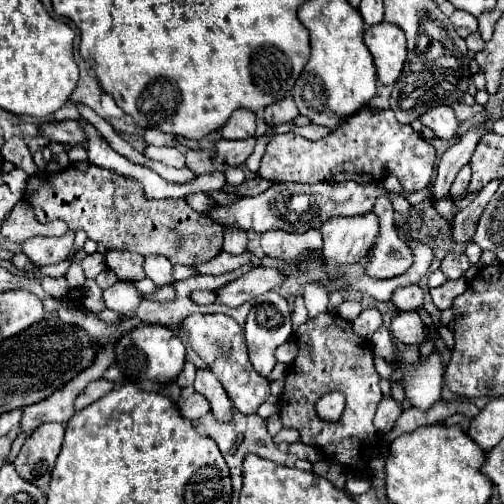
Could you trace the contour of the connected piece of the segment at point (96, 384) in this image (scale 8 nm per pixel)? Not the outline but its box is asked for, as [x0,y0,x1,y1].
[75,379,115,411]

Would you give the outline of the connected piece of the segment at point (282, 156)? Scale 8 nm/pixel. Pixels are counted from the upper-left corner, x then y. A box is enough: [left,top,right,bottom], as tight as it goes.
[261,107,435,193]

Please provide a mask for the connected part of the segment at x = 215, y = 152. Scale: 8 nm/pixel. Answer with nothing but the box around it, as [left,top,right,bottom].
[187,137,255,175]

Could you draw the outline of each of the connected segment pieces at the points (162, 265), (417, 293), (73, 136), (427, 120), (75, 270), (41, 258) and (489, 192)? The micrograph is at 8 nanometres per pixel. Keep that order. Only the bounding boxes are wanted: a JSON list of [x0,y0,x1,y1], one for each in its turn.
[[143,255,173,285],[391,285,423,311],[41,121,87,145],[421,105,461,139],[65,263,86,290],[21,231,75,267],[451,181,501,243]]

